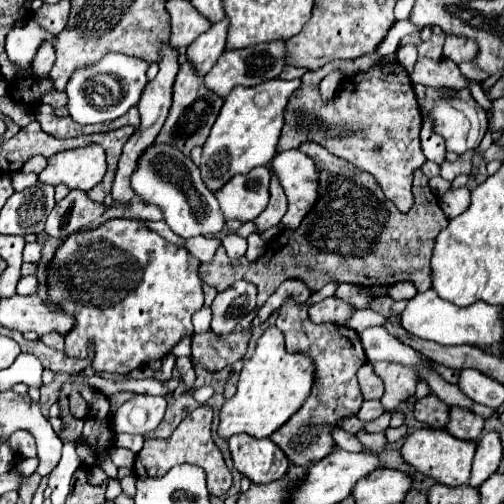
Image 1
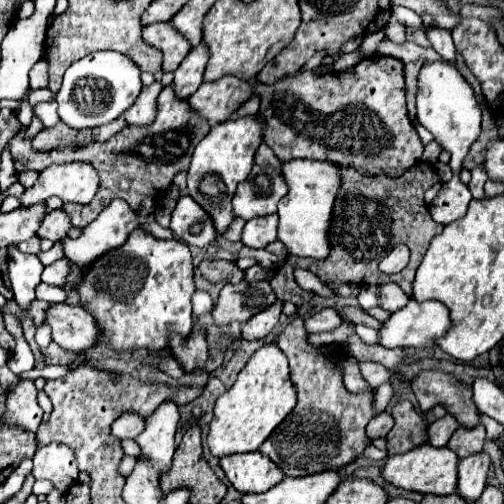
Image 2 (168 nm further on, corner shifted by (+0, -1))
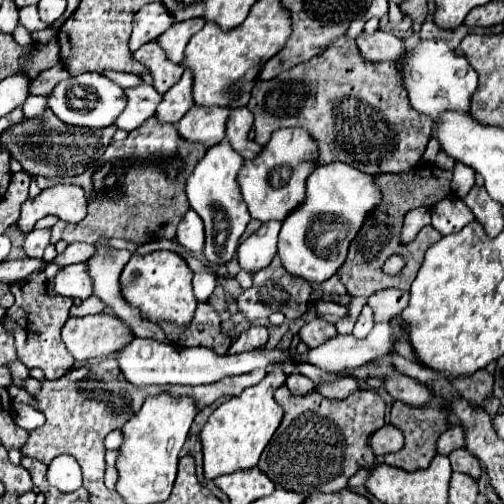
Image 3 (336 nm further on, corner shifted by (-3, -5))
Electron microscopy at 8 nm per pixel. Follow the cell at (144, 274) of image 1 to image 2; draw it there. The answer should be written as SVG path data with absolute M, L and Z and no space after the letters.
M140 228L130 234L124 246L102 256L82 276L82 284L78 286L82 306L96 318L102 330L100 344L106 344L120 352L136 350L136 348L146 348L146 350L168 348L170 334L180 334L182 338L186 338L194 326L194 316L192 316L194 290L196 290L194 268L188 246L180 240L156 240L150 234L144 234Z

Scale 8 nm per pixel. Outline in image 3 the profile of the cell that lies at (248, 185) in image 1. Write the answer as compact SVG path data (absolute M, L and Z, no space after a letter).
M283 128L275 130L271 136L271 142L263 148L259 158L249 160L241 174L239 174L239 186L243 200L249 206L251 218L257 218L261 222L267 220L285 220L285 216L303 202L305 194L305 180L311 174L315 166L311 162L315 160L315 140L305 130L295 130L295 128Z

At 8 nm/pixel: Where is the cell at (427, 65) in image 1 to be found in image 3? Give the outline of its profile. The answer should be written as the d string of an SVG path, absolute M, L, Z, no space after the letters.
M375 32L373 36L367 34L359 34L357 36L357 46L359 52L365 60L371 62L383 62L383 60L391 60L397 62L399 58L403 58L403 40L397 38L391 32Z

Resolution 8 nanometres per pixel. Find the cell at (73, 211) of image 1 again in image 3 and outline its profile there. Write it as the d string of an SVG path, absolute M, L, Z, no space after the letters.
M43 228L43 230L31 230L27 236L25 236L25 242L23 242L23 248L27 252L27 256L31 258L41 258L45 248L49 246L51 242L51 228Z

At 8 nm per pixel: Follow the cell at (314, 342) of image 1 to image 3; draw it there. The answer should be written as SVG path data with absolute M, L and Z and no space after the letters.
M279 388L275 392L275 400L283 406L285 416L277 432L273 434L271 442L263 450L259 458L259 470L269 474L269 478L275 482L277 488L285 490L297 490L297 492L337 492L347 486L347 480L359 470L359 468L373 468L375 466L375 454L369 446L369 436L379 430L385 424L385 402L377 392L368 389L358 390L349 398L343 400L329 400L321 396L317 390L295 396L289 392L289 388Z

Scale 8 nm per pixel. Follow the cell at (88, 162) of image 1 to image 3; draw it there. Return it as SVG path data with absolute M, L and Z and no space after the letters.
M55 184L41 190L37 198L29 198L21 206L19 226L23 232L31 232L35 222L47 214L55 214L65 222L81 222L87 214L87 196L81 186Z

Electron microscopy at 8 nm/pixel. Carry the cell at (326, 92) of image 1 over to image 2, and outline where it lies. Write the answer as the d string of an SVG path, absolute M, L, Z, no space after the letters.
M378 30L376 34L368 34L368 36L364 36L364 42L362 42L362 50L366 50L364 54L366 56L372 56L372 52L374 52L374 48L378 46L378 42L382 42L382 38L384 38L386 34L384 34L384 30Z

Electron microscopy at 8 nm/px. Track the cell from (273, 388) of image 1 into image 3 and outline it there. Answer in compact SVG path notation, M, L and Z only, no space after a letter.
M277 364L259 384L245 388L239 396L231 396L221 406L217 406L217 410L209 416L205 428L201 430L205 478L217 478L221 474L257 466L261 452L269 444L283 418L283 408L275 402L273 394L285 384L285 380L287 376L281 364Z

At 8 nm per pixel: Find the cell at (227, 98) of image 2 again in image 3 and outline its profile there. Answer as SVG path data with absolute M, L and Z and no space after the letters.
M193 106L177 124L177 130L183 138L191 142L203 142L207 148L221 142L225 138L225 126L229 120L231 108L213 106Z

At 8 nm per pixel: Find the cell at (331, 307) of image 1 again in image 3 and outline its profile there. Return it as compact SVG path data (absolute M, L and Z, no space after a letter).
M315 318L313 322L305 324L299 334L301 334L301 342L305 342L309 348L315 348L315 346L335 338L337 328L333 324L329 324L329 322L325 322L323 318Z

